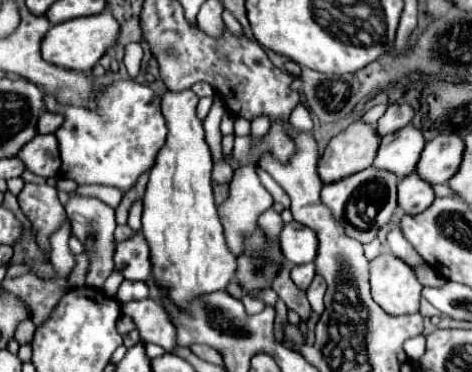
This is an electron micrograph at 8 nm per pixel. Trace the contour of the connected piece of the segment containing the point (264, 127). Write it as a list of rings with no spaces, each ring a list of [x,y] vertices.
[[[260,116],[260,118],[256,118],[256,120],[252,120],[252,144],[256,146],[258,142],[262,142],[262,138],[264,138],[264,134],[270,130],[270,122],[268,122],[268,118],[264,118],[264,116]]]

